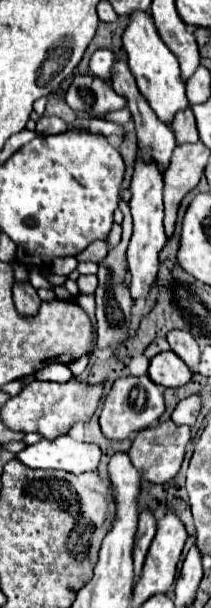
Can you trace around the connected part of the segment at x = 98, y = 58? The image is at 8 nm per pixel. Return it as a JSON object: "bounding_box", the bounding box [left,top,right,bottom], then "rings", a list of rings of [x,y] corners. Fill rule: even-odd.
{"bounding_box":[89,49,117,83],"rings":[[[99,49],[93,53],[91,57],[91,63],[89,63],[89,69],[93,75],[101,77],[103,81],[109,81],[111,83],[111,77],[113,77],[113,63],[117,61],[117,55],[113,51],[107,51],[107,49]]]}

